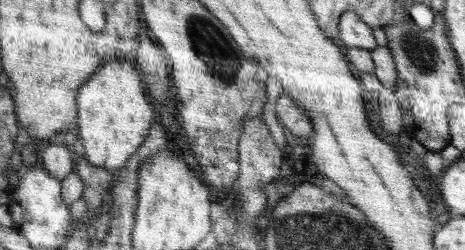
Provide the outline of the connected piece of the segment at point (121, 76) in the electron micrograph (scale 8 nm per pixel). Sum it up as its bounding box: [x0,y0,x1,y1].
[77,56,154,172]

